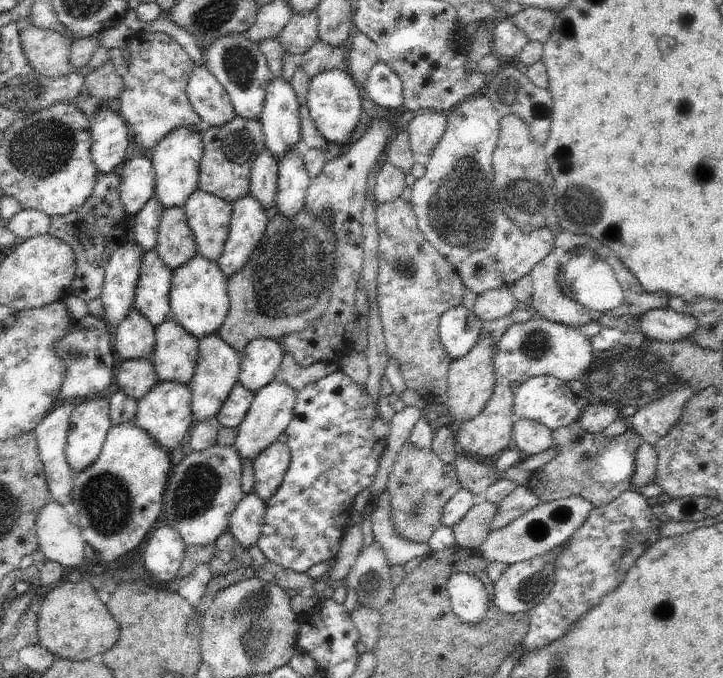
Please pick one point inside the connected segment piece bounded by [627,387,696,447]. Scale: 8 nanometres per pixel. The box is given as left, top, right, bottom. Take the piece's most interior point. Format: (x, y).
(651, 422)

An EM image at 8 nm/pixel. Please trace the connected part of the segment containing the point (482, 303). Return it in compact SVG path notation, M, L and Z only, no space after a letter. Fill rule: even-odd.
M507 286L478 295L472 312L481 322L490 322L510 315L517 307L516 298Z

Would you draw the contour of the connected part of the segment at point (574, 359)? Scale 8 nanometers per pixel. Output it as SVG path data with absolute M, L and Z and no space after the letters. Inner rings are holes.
M535 316L527 322L515 323L504 332L497 343L493 366L496 378L506 378L508 384L518 382L520 386L539 375L574 381L590 370L594 360L592 351L590 340L580 329Z

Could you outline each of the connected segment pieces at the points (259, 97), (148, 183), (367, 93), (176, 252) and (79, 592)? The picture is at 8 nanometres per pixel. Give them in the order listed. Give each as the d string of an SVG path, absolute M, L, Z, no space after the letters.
M231 33L219 37L208 49L204 50L203 54L204 64L226 90L235 114L244 119L259 120L267 85L274 78L268 69L264 54L260 51L259 44L246 39L244 33Z
M136 156L126 161L119 190L126 215L138 215L155 194L155 171L152 160L146 156Z
M379 62L369 71L363 87L363 98L368 106L380 105L401 111L404 103L403 83L386 65Z
M165 208L159 223L155 250L172 271L189 262L198 253L194 232L190 229L184 208Z
M64 582L50 590L36 609L37 638L56 659L86 661L96 654L110 650L120 636L118 622L97 596L97 590L88 582Z

